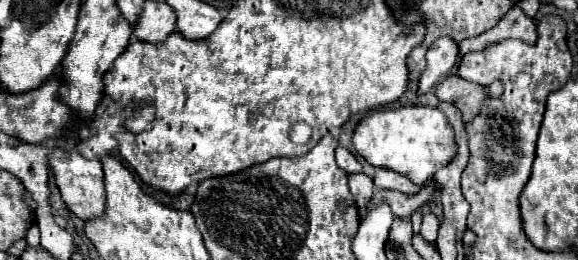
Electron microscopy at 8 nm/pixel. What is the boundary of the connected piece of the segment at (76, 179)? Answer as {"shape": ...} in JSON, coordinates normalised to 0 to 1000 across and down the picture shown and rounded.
{"shape":[[[118,523],[111,585],[97,577],[87,600],[87,638],[97,685],[97,708],[107,738],[107,769],[114,777],[114,792],[142,846],[163,846],[163,838],[176,838],[183,815],[183,731],[180,731],[180,654],[176,654],[176,623],[170,615],[149,615],[142,608],[131,577],[131,523]]]}

